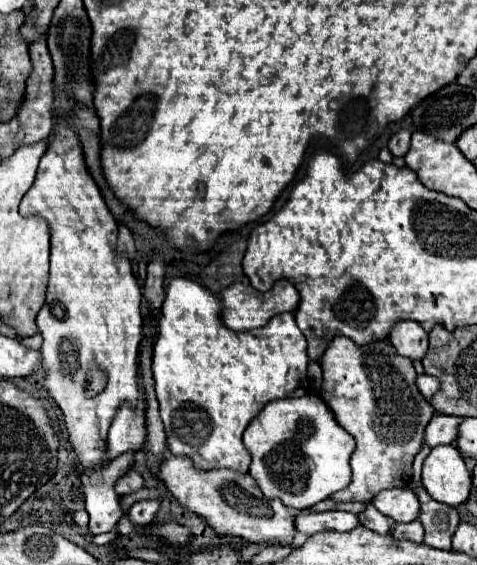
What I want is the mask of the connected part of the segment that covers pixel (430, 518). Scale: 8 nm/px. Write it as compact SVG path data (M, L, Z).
M424 487L416 489L418 501L420 501L420 519L424 525L424 545L434 549L450 549L452 535L456 531L456 525L460 521L454 507L448 507L444 503L434 501Z

